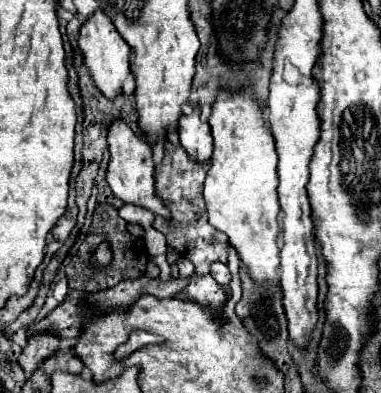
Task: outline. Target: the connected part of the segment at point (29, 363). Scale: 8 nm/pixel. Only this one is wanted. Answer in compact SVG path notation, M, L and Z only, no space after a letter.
M35 334L29 338L27 346L23 348L23 352L19 356L19 364L25 370L25 374L31 376L37 370L37 366L41 366L45 362L45 358L49 358L57 350L59 350L59 338L57 336Z

